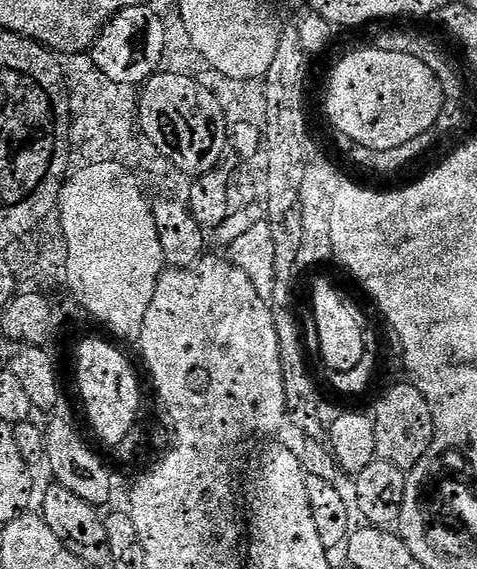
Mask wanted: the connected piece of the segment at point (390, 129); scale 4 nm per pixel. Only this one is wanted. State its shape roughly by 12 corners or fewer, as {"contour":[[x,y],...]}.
{"contour":[[349,52],[325,116],[389,152],[436,126],[443,86],[408,54]]}

